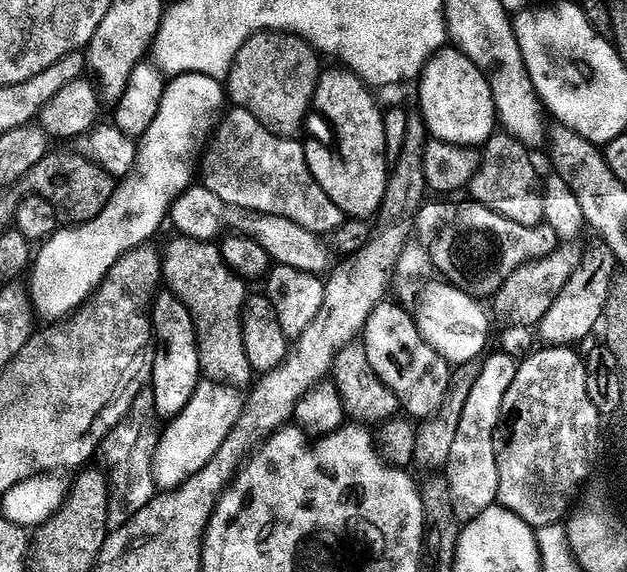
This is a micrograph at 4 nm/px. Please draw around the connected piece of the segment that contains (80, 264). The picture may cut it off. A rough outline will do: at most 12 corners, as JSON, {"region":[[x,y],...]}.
{"region":[[165,86],[135,170],[35,254],[39,318],[84,307],[193,184],[226,91]]}

